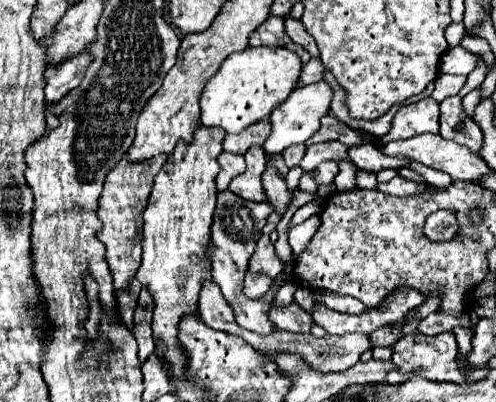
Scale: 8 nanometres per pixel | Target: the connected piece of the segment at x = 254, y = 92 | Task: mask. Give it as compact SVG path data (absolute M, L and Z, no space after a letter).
M248 46L242 52L230 54L216 76L208 80L200 98L200 120L204 126L218 126L226 132L242 132L246 126L270 118L272 110L282 104L298 86L302 60L288 48Z

